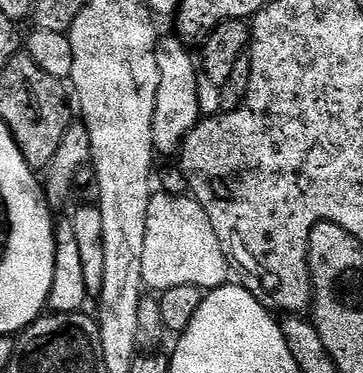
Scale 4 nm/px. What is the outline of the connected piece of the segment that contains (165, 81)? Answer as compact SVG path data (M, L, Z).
M175 35L168 36L159 41L156 57L158 58L158 74L160 85L158 86L158 98L154 110L154 122L152 123L152 147L157 153L164 156L179 153L180 145L194 130L202 119L200 113L200 84L202 76L198 71L197 61L187 52L185 41Z

